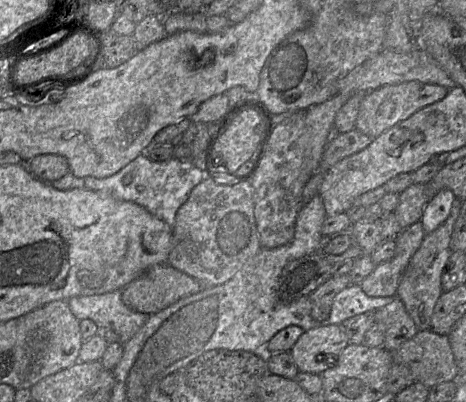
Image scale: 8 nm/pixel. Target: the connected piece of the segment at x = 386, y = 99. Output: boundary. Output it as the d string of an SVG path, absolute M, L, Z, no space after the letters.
M418 81L380 87L363 95L355 129L375 139L397 124L409 119L416 112L441 102L448 93L449 89L446 87Z

